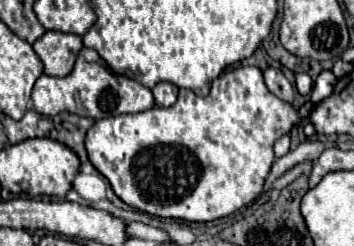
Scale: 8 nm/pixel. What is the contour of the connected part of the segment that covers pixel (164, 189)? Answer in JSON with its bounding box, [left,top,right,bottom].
[85,65,301,223]

